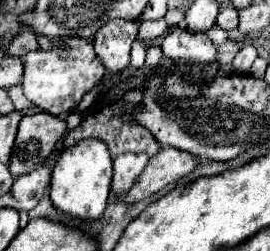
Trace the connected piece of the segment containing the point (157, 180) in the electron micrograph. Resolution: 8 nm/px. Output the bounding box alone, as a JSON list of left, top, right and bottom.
[123,147,197,203]

